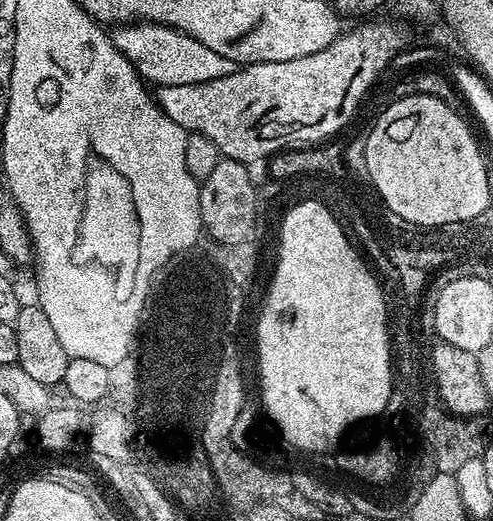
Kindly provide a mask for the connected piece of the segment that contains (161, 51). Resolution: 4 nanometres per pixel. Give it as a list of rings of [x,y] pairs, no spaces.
[[[151,23],[121,25],[112,39],[115,46],[139,72],[141,78],[154,86],[169,86],[170,84],[205,83],[206,80],[218,79],[234,71],[236,64],[218,52],[211,51],[198,40],[172,30],[168,26],[158,26]]]

